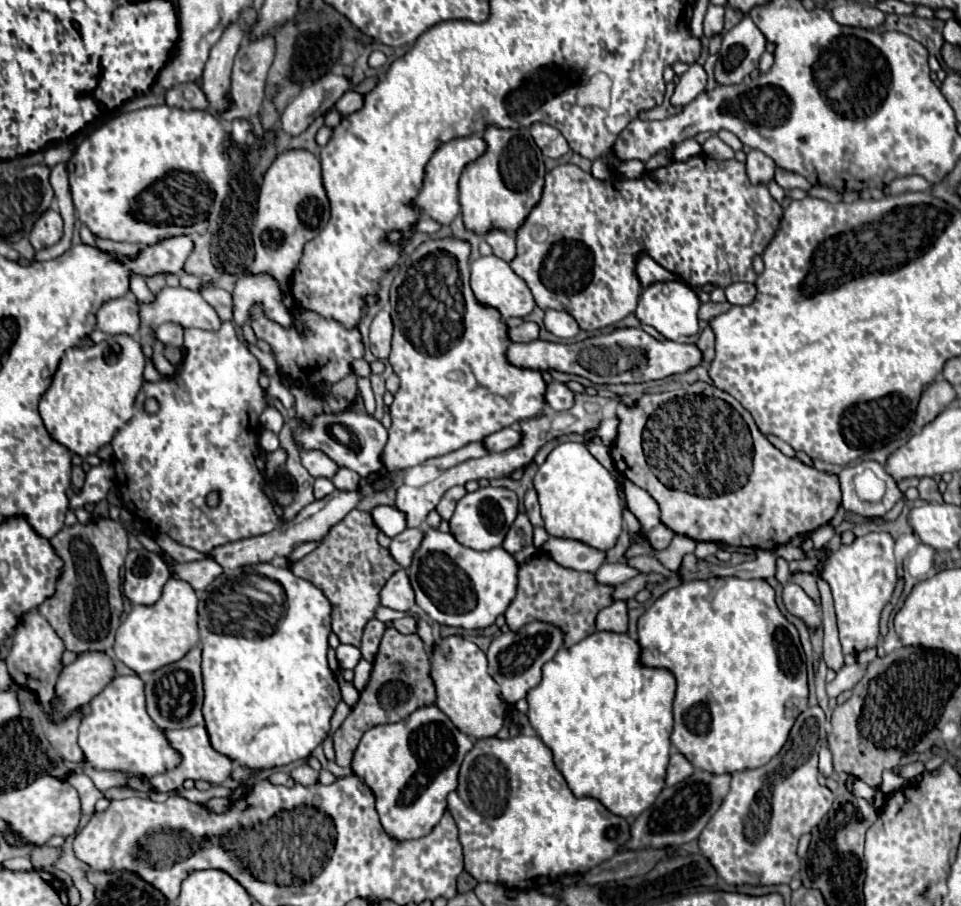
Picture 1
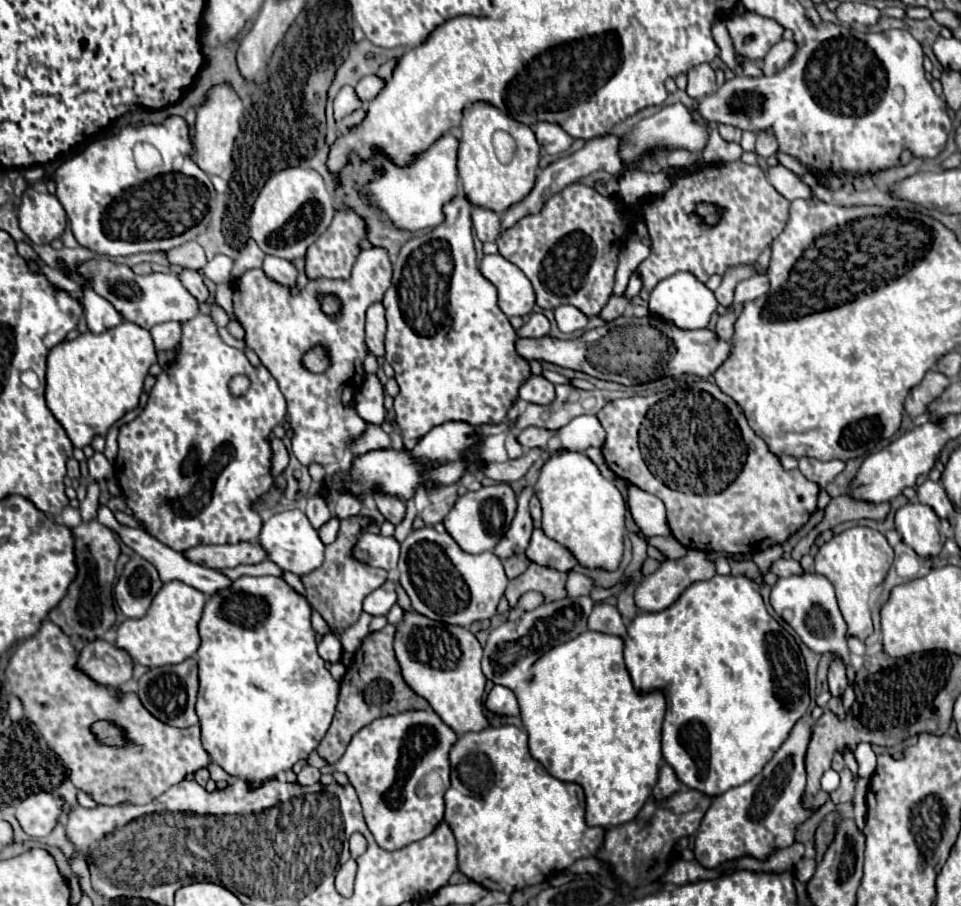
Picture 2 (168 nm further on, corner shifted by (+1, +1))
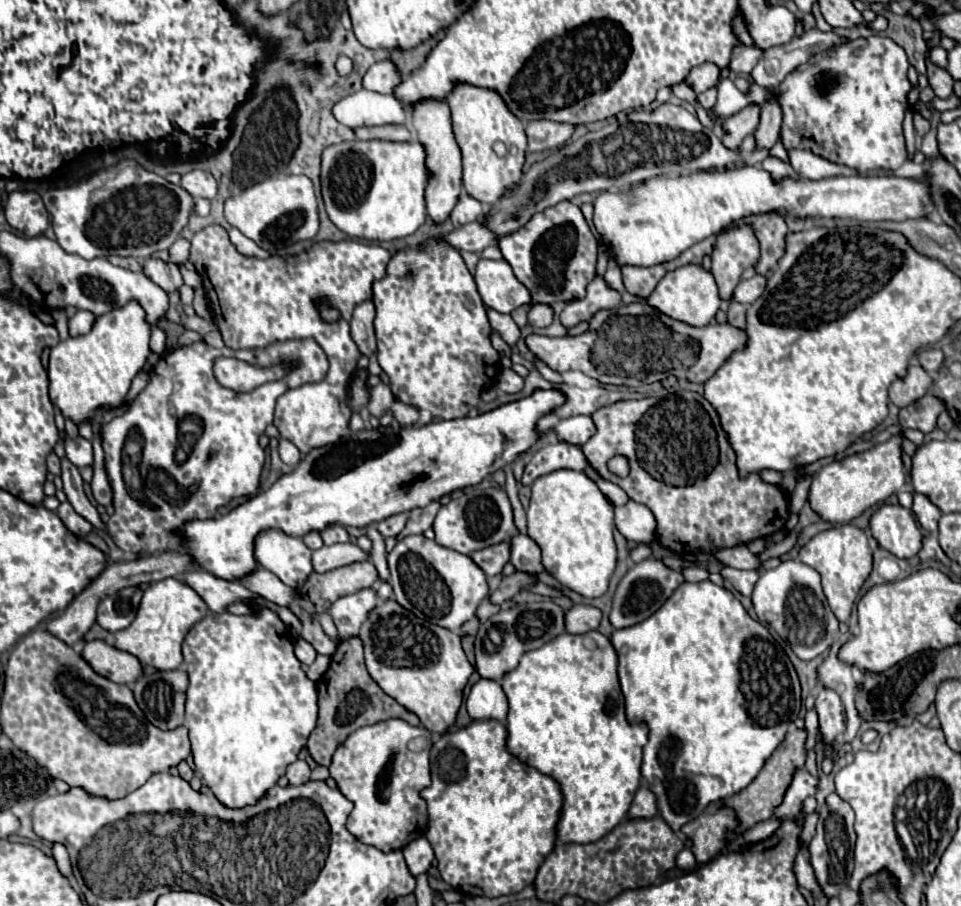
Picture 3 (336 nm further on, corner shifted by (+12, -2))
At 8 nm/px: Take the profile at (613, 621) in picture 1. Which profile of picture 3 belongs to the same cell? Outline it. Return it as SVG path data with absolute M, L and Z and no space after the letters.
M572 605L566 611L566 631L568 633L586 633L598 629L600 625L600 609L590 605Z

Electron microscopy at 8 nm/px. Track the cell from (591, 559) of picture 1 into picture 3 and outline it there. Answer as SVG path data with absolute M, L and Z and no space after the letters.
M522 533L510 541L510 563L524 573L544 571L538 545L528 535L522 535Z

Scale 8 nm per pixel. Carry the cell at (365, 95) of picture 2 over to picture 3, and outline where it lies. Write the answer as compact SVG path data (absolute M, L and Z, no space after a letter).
M382 59L374 63L364 75L364 89L378 93L394 93L394 89L402 83L402 75L392 59Z

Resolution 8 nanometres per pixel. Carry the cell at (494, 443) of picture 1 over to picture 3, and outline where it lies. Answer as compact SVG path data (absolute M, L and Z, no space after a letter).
M576 415L576 417L568 417L562 419L556 427L554 433L558 435L560 441L572 443L572 445L584 445L594 433L596 433L596 425L592 421L592 417L588 415Z

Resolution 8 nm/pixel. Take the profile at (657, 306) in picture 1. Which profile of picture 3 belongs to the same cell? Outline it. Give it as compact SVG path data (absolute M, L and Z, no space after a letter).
M692 263L692 265L678 267L674 271L668 271L660 279L660 283L652 291L652 295L648 297L648 303L672 319L684 321L694 327L704 327L716 317L722 299L718 297L718 285L714 281L714 275L710 271L706 271L702 265Z

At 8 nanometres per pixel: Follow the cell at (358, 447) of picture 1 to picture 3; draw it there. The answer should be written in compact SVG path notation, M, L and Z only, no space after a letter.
M398 513L394 517L388 517L386 521L378 523L378 531L384 535L384 537L396 537L404 525L406 525L406 519L408 519L408 513Z

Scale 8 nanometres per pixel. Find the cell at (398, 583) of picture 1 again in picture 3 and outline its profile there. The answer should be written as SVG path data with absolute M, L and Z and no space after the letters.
M362 589L358 593L334 601L334 605L330 605L330 615L338 629L338 641L356 637L370 609L374 609L376 605L378 605L378 597L374 589Z

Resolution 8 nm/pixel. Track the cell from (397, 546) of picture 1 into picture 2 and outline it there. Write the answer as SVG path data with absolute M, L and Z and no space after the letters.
M365 534L353 548L357 560L385 570L397 568L399 552L401 552L401 544L397 542L397 538L381 536L381 534Z

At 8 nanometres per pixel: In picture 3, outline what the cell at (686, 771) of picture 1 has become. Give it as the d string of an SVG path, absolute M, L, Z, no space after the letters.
M640 787L634 795L634 801L632 801L632 807L628 811L628 817L634 819L634 817L640 817L640 819L650 819L658 813L656 809L656 799L654 799L654 793L648 789L648 787Z

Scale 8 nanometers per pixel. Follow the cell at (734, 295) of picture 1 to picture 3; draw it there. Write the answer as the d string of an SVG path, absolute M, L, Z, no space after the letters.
M754 275L752 279L746 279L746 281L742 281L736 289L734 289L734 301L738 301L738 303L744 303L744 305L750 305L750 303L754 303L760 295L762 295L762 291L766 289L766 277L764 275Z

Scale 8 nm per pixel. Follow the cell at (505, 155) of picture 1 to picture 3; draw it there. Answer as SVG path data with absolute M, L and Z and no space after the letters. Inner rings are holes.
M454 85L454 89L446 95L446 101L452 109L452 125L454 135L462 151L462 181L466 191L478 199L480 203L494 205L502 197L502 193L520 181L524 151L526 151L526 133L518 117L506 109L506 103L494 89L482 89L474 85ZM496 141L508 141L508 155L498 157L492 149Z

